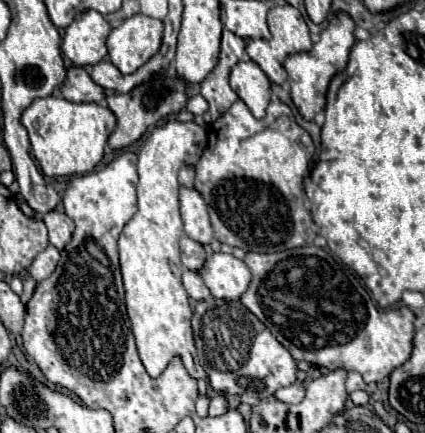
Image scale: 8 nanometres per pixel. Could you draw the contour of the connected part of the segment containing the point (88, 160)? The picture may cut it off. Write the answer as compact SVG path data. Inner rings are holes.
M62 96L36 98L20 116L30 136L30 146L42 172L50 178L70 178L92 172L104 156L108 136L116 128L116 116L110 108L96 102L74 104Z

